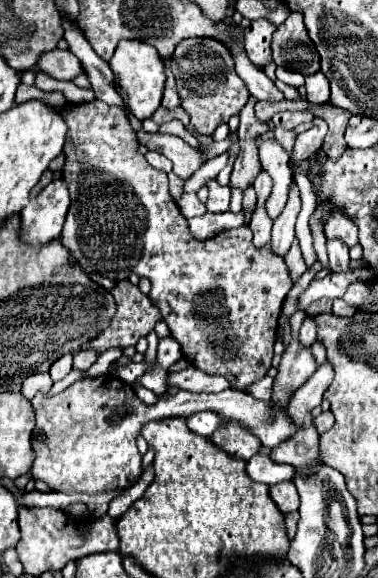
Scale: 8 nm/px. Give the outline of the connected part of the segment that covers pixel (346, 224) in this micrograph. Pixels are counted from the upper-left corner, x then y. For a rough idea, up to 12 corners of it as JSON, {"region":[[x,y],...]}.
{"region":[[342,209],[326,221],[326,237],[340,237],[348,247],[358,243],[358,227]]}

